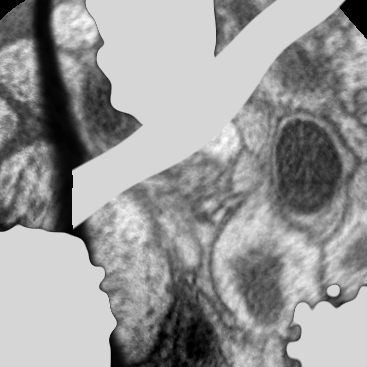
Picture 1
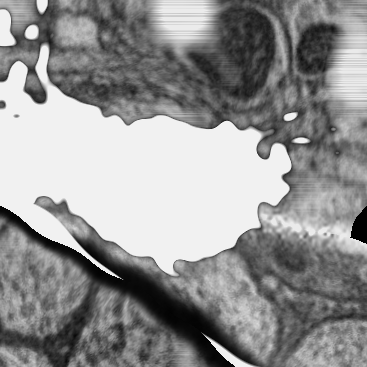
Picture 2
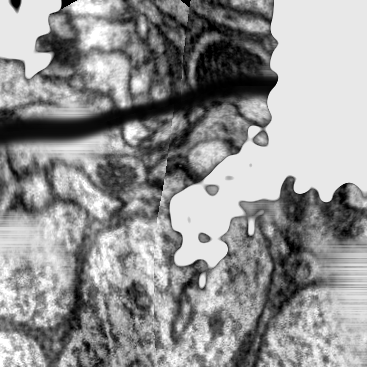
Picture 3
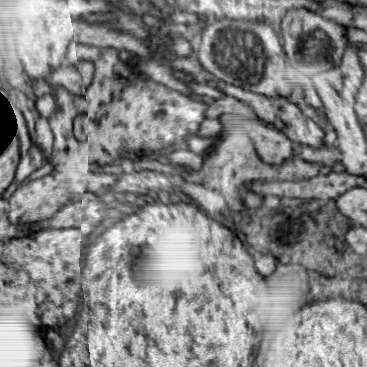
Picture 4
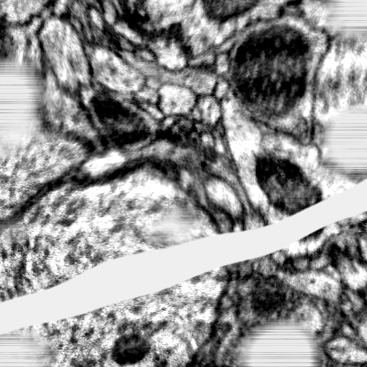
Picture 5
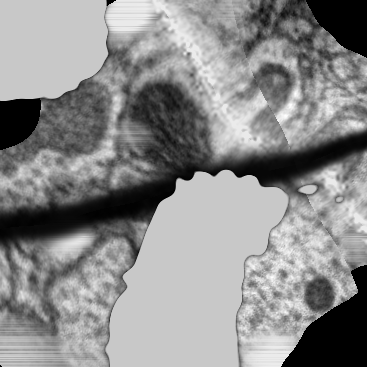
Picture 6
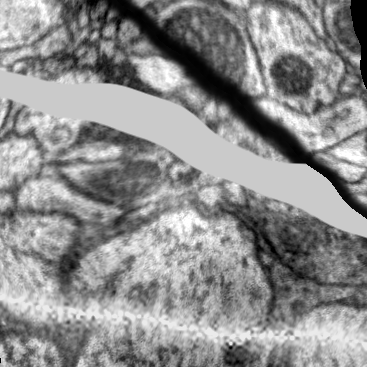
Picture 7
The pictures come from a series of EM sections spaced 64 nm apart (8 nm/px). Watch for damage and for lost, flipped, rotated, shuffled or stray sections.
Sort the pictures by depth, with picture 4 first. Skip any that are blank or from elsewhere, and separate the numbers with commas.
4, 2, 3, 7, 1, 5, 6

